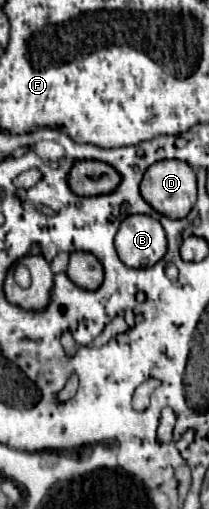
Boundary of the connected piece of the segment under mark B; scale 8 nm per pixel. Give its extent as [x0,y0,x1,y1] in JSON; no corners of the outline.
[116,215,166,267]

